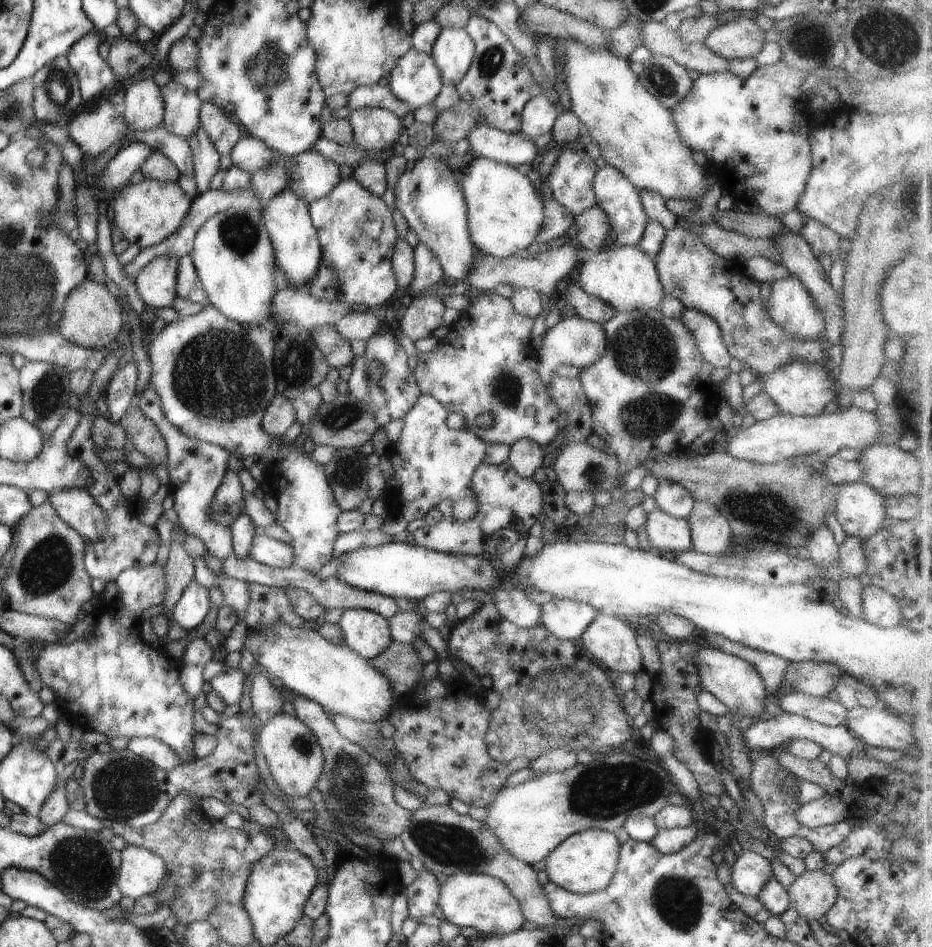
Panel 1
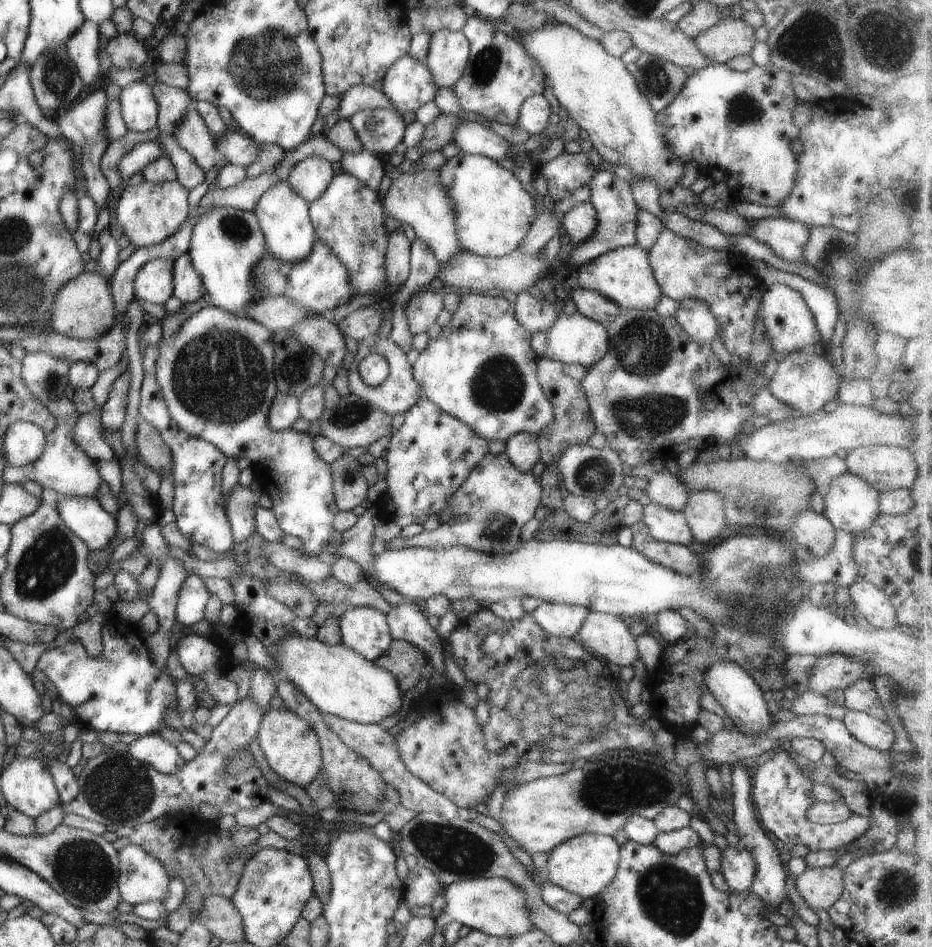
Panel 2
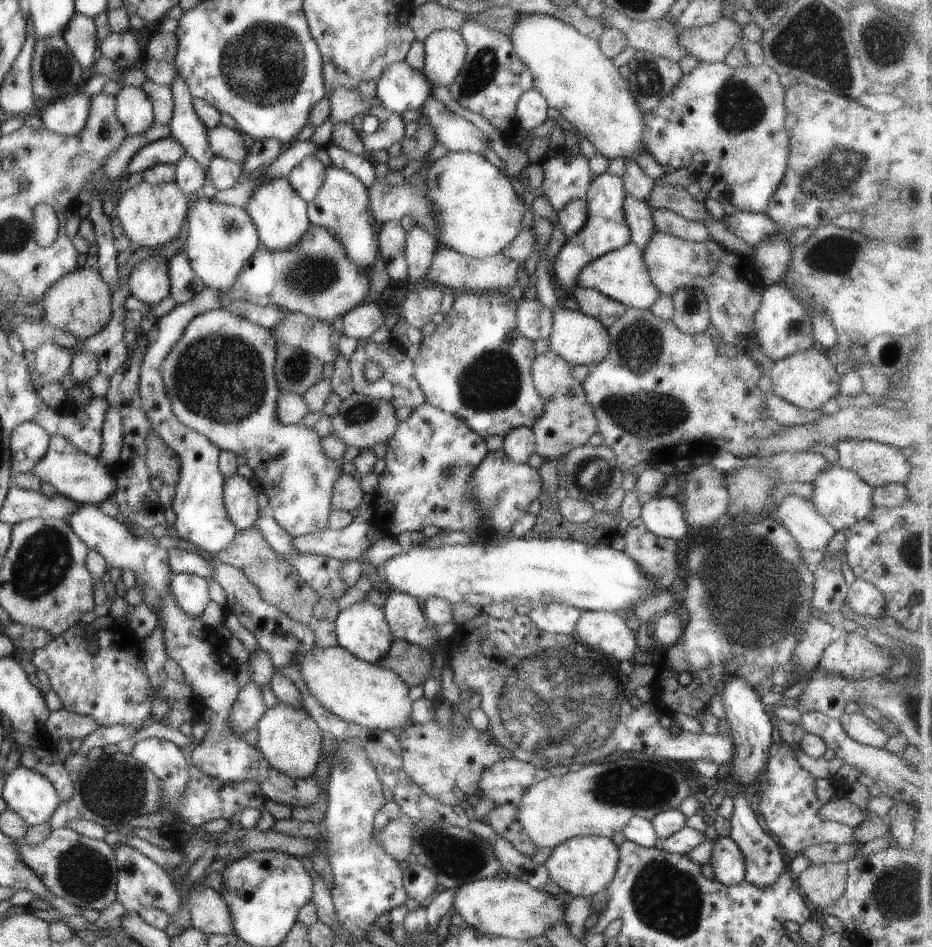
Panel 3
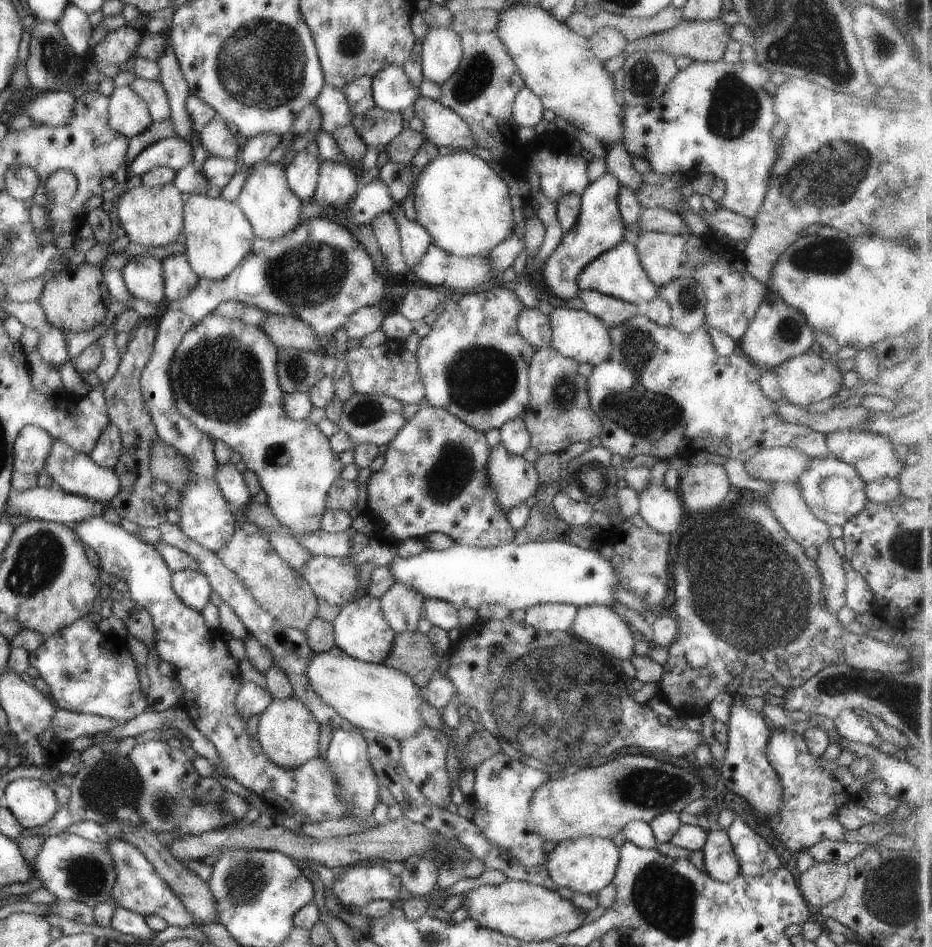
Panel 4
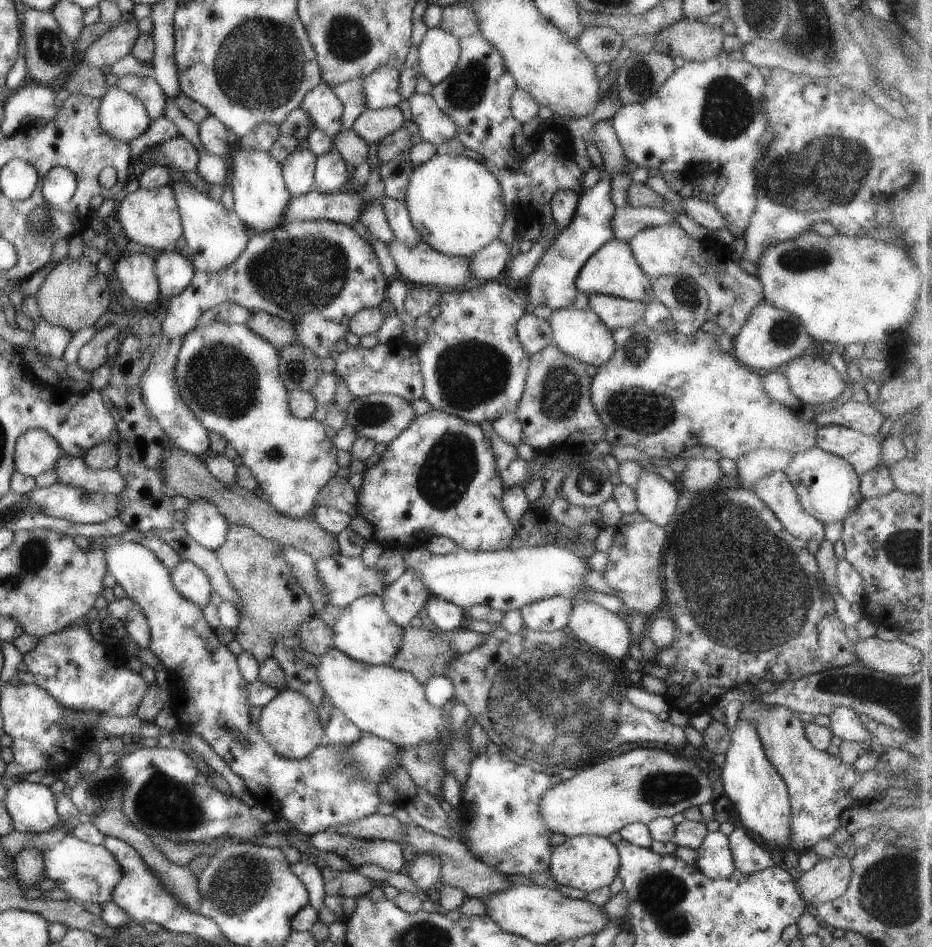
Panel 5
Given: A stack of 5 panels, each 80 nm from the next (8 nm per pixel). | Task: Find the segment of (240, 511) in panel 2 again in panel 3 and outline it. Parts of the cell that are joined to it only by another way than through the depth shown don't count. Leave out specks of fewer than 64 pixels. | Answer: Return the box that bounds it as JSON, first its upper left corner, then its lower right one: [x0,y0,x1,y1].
[223,474,259,532]

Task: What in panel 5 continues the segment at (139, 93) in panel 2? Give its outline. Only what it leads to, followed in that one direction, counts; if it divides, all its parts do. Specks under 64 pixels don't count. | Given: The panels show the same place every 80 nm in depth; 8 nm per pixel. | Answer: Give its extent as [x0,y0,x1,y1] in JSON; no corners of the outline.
[99,86,152,143]

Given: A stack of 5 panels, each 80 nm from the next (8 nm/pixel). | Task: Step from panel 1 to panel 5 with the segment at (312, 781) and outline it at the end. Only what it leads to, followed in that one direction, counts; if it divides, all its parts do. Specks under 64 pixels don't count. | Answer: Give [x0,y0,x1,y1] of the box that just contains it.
[258,687,325,759]

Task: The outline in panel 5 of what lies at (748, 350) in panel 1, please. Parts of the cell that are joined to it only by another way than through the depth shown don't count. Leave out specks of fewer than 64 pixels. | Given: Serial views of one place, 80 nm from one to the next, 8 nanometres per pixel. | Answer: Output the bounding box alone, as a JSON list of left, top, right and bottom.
[627,221,763,338]

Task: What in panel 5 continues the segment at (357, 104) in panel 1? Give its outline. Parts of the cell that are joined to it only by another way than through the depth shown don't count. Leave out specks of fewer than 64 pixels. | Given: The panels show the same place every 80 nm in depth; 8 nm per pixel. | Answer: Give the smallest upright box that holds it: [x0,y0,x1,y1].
[299,83,343,139]

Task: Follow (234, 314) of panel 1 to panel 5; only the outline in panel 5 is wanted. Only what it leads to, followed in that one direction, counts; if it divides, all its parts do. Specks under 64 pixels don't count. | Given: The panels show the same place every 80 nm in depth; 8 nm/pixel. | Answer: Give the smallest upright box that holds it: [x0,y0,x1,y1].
[169,168,250,273]

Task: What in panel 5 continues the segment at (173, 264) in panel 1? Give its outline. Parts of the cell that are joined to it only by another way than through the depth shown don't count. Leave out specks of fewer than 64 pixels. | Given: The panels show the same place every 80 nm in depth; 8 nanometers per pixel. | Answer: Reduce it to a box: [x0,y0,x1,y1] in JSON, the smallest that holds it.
[113,253,160,307]

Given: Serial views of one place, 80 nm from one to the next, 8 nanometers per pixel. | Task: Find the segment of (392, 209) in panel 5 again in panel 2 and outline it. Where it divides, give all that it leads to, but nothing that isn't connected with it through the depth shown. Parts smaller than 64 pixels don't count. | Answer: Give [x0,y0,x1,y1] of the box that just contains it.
[399,237,442,303]

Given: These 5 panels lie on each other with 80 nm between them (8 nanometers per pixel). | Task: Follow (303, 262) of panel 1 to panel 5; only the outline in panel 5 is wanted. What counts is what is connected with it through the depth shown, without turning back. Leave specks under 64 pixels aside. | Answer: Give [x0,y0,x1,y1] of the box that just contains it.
[228,144,291,233]

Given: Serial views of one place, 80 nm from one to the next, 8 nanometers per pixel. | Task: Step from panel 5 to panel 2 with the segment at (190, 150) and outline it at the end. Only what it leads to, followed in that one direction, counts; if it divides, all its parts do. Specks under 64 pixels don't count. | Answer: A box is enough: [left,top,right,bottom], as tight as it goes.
[118,140,164,182]

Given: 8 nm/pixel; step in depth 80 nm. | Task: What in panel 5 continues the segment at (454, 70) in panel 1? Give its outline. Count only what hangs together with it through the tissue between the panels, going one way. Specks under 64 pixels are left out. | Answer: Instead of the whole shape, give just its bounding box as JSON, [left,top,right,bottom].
[418,27,459,86]

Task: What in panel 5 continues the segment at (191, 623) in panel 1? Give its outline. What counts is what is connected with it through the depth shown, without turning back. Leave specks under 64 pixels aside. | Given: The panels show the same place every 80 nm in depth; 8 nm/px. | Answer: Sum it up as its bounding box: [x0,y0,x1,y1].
[170,559,211,608]

